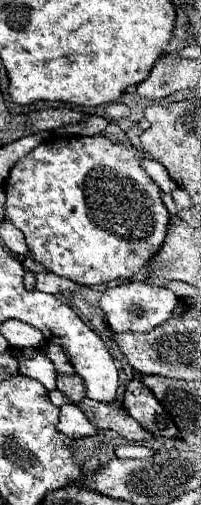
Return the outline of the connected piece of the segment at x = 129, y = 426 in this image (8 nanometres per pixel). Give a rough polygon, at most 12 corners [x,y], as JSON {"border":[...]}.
{"border":[[85,398],[79,408],[97,428],[127,440],[151,440],[119,402]]}

